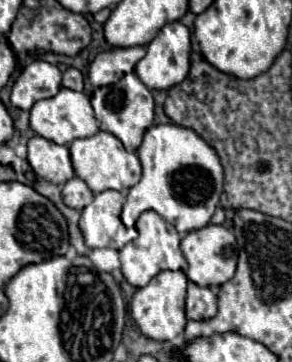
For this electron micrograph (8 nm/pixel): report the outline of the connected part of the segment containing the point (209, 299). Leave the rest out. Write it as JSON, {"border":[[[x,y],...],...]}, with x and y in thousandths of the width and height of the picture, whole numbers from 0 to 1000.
{"border":[[[644,779],[644,818],[637,818],[637,878],[651,884],[719,884],[747,862],[740,818],[719,796],[671,790]]]}

